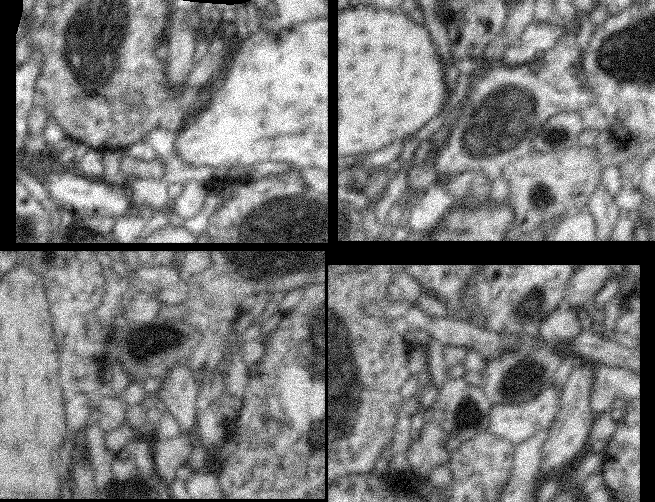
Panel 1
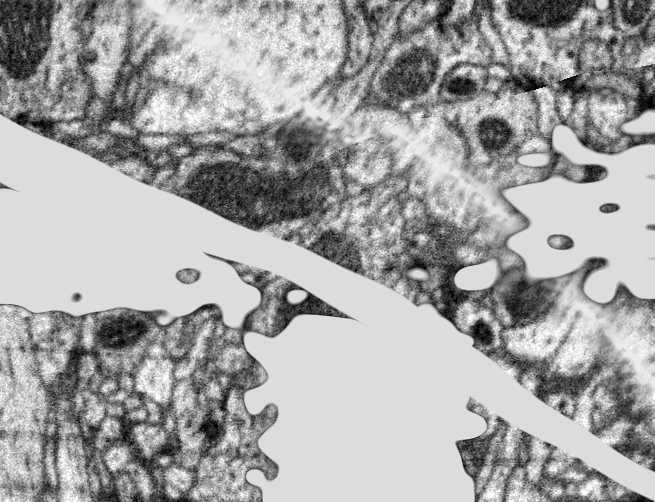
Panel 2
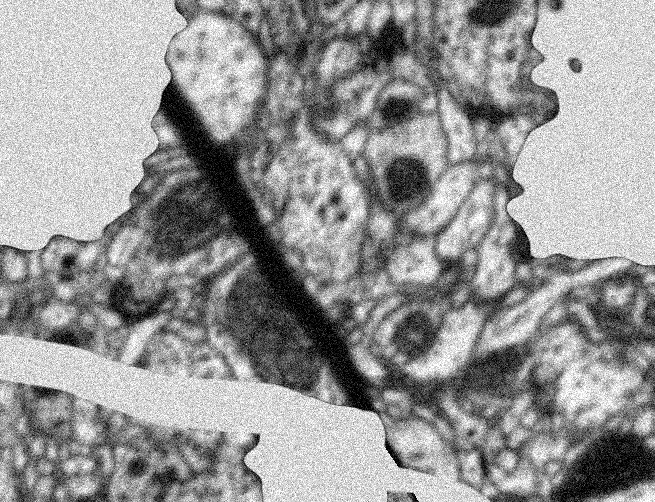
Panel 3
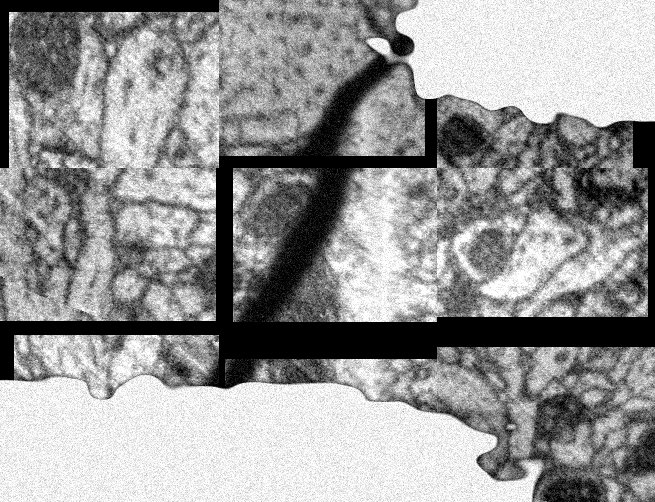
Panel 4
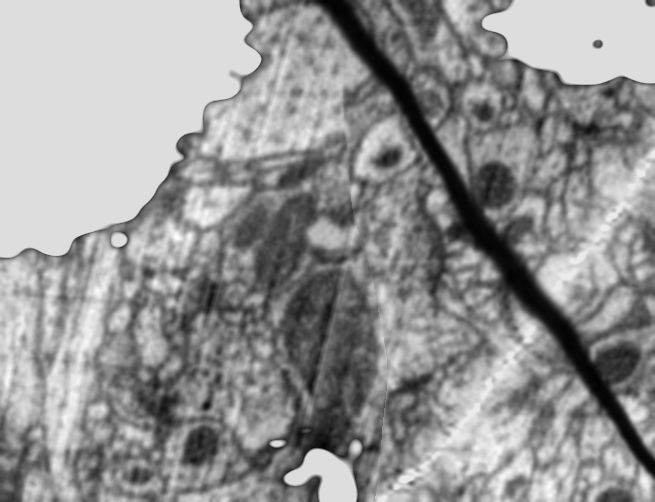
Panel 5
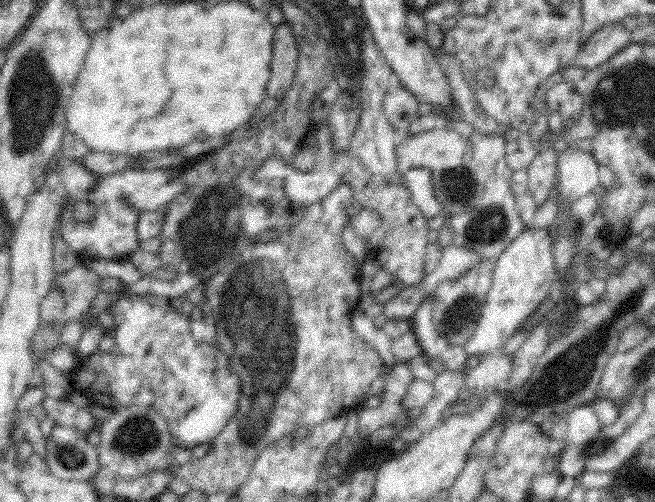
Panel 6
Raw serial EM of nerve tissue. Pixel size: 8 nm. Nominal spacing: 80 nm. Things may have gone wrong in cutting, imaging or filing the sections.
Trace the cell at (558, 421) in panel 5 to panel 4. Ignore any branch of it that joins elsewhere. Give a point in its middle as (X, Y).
(558, 356)

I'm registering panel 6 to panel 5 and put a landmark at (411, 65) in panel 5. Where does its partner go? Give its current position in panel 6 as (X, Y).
(335, 68)

